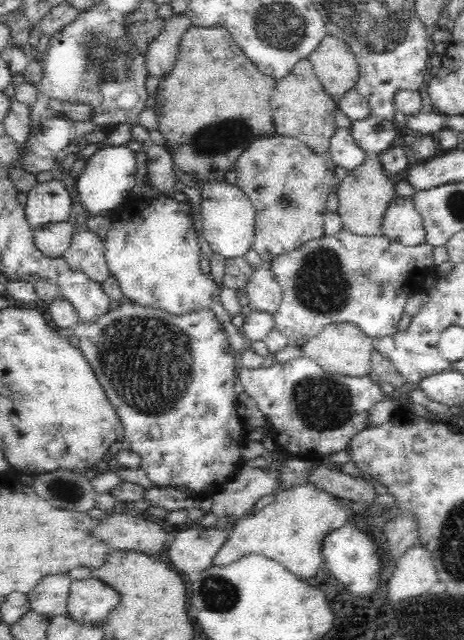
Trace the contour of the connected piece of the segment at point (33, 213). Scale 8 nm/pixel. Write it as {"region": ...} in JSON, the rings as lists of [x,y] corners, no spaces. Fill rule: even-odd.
{"region":[[[60,177],[37,183],[28,192],[25,215],[31,227],[46,223],[63,223],[71,219],[73,195]]]}

